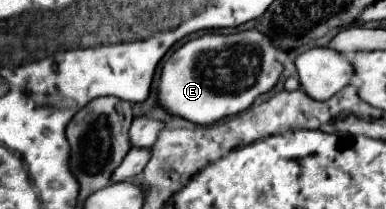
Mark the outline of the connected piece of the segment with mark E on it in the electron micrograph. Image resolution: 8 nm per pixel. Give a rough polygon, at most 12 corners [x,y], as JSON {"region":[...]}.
{"region":[[255,29],[195,37],[165,61],[157,101],[211,125],[283,71]]}

